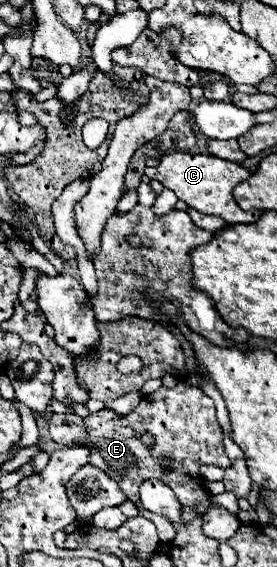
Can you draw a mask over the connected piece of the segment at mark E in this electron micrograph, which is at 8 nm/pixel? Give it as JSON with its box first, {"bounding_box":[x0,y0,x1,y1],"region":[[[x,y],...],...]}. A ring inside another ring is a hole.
{"bounding_box":[84,383,238,543],"region":[[[178,383],[174,389],[160,387],[158,391],[144,395],[140,405],[128,415],[118,415],[112,409],[102,409],[98,413],[90,413],[84,423],[88,431],[88,443],[84,445],[90,451],[90,465],[100,467],[108,477],[116,479],[120,489],[124,489],[124,495],[136,503],[140,515],[148,517],[156,525],[160,541],[172,543],[174,527],[166,517],[148,513],[140,505],[138,487],[150,477],[168,483],[168,487],[174,491],[174,495],[182,503],[184,523],[190,523],[196,515],[204,515],[214,505],[220,505],[226,511],[232,511],[232,515],[238,515],[238,497],[232,493],[210,495],[204,487],[204,477],[200,475],[202,465],[230,465],[224,453],[224,435],[216,421],[214,401],[200,387],[188,387],[186,383]],[[142,433],[154,435],[156,443],[152,447],[144,447],[140,441]]]}

